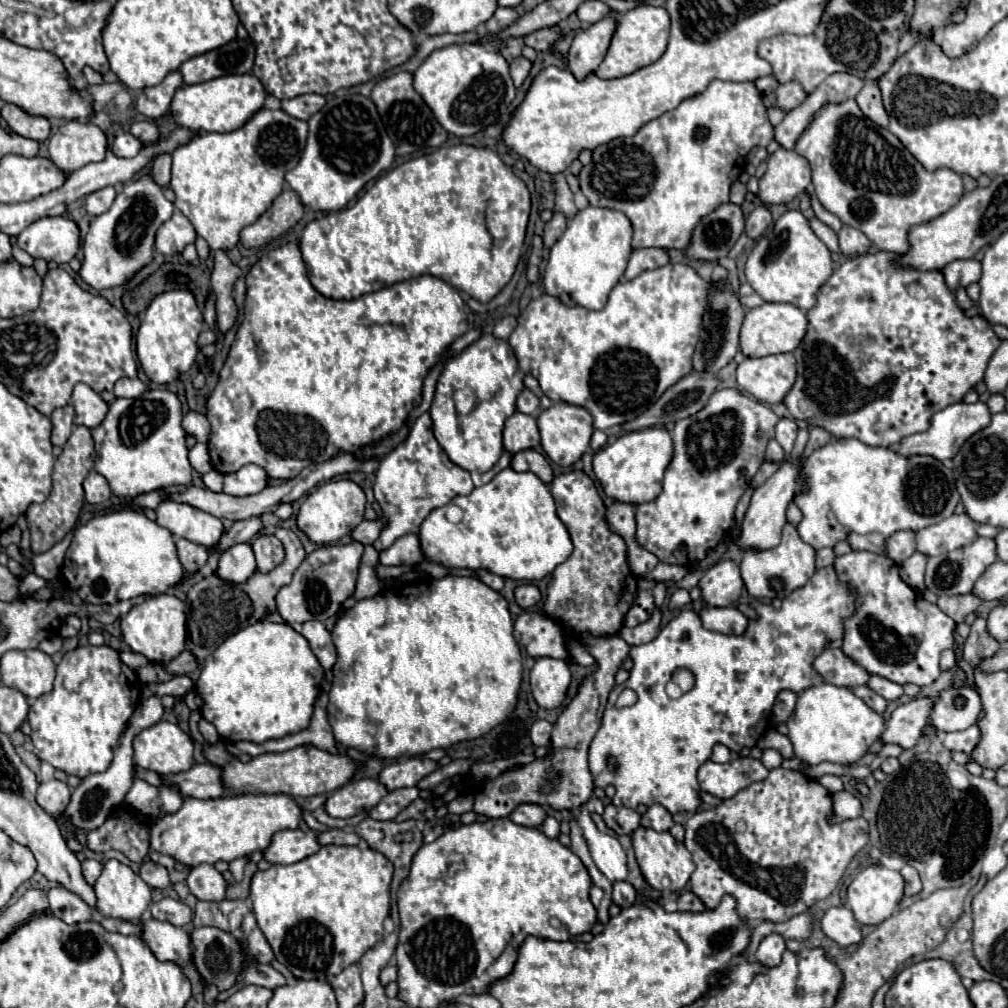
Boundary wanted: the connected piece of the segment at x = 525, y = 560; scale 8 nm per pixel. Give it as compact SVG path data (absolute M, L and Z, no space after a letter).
M505 468L469 496L455 496L451 502L463 510L461 522L451 524L445 518L445 508L435 508L421 524L421 550L431 562L447 568L487 568L513 580L541 580L573 552L569 532L555 512L551 492L533 472Z

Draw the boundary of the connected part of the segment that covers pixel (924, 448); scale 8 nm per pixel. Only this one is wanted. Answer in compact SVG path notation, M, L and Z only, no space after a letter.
M965 402L949 404L945 410L941 410L941 412L937 412L933 416L931 428L927 432L903 438L895 452L903 454L903 456L921 454L921 456L933 456L937 460L947 460L947 458L953 458L955 452L959 452L959 448L963 446L963 442L969 436L979 432L979 428L985 428L989 422L991 422L991 412L989 412L987 404L983 404L983 402L975 402L975 404L965 404Z

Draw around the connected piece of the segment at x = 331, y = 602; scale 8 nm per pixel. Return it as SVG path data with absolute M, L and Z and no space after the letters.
M349 542L343 546L319 548L299 564L293 574L291 584L279 588L277 592L277 610L287 624L303 624L307 620L325 622L327 618L339 612L339 606L355 592L357 570L361 562L363 546Z

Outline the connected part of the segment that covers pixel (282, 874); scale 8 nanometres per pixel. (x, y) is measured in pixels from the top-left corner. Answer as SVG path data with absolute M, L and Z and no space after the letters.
M321 846L319 852L295 864L255 872L253 914L275 958L299 980L331 978L383 940L391 876L393 864L381 852L359 846Z

